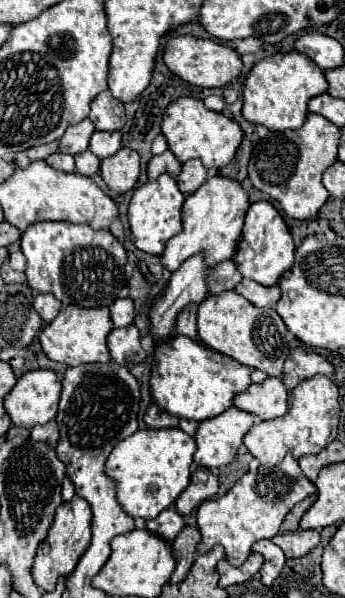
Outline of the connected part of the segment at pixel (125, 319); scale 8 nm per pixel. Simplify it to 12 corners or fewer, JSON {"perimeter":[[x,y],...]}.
{"perimeter":[[118,298],[110,306],[114,328],[134,320],[134,302]]}

